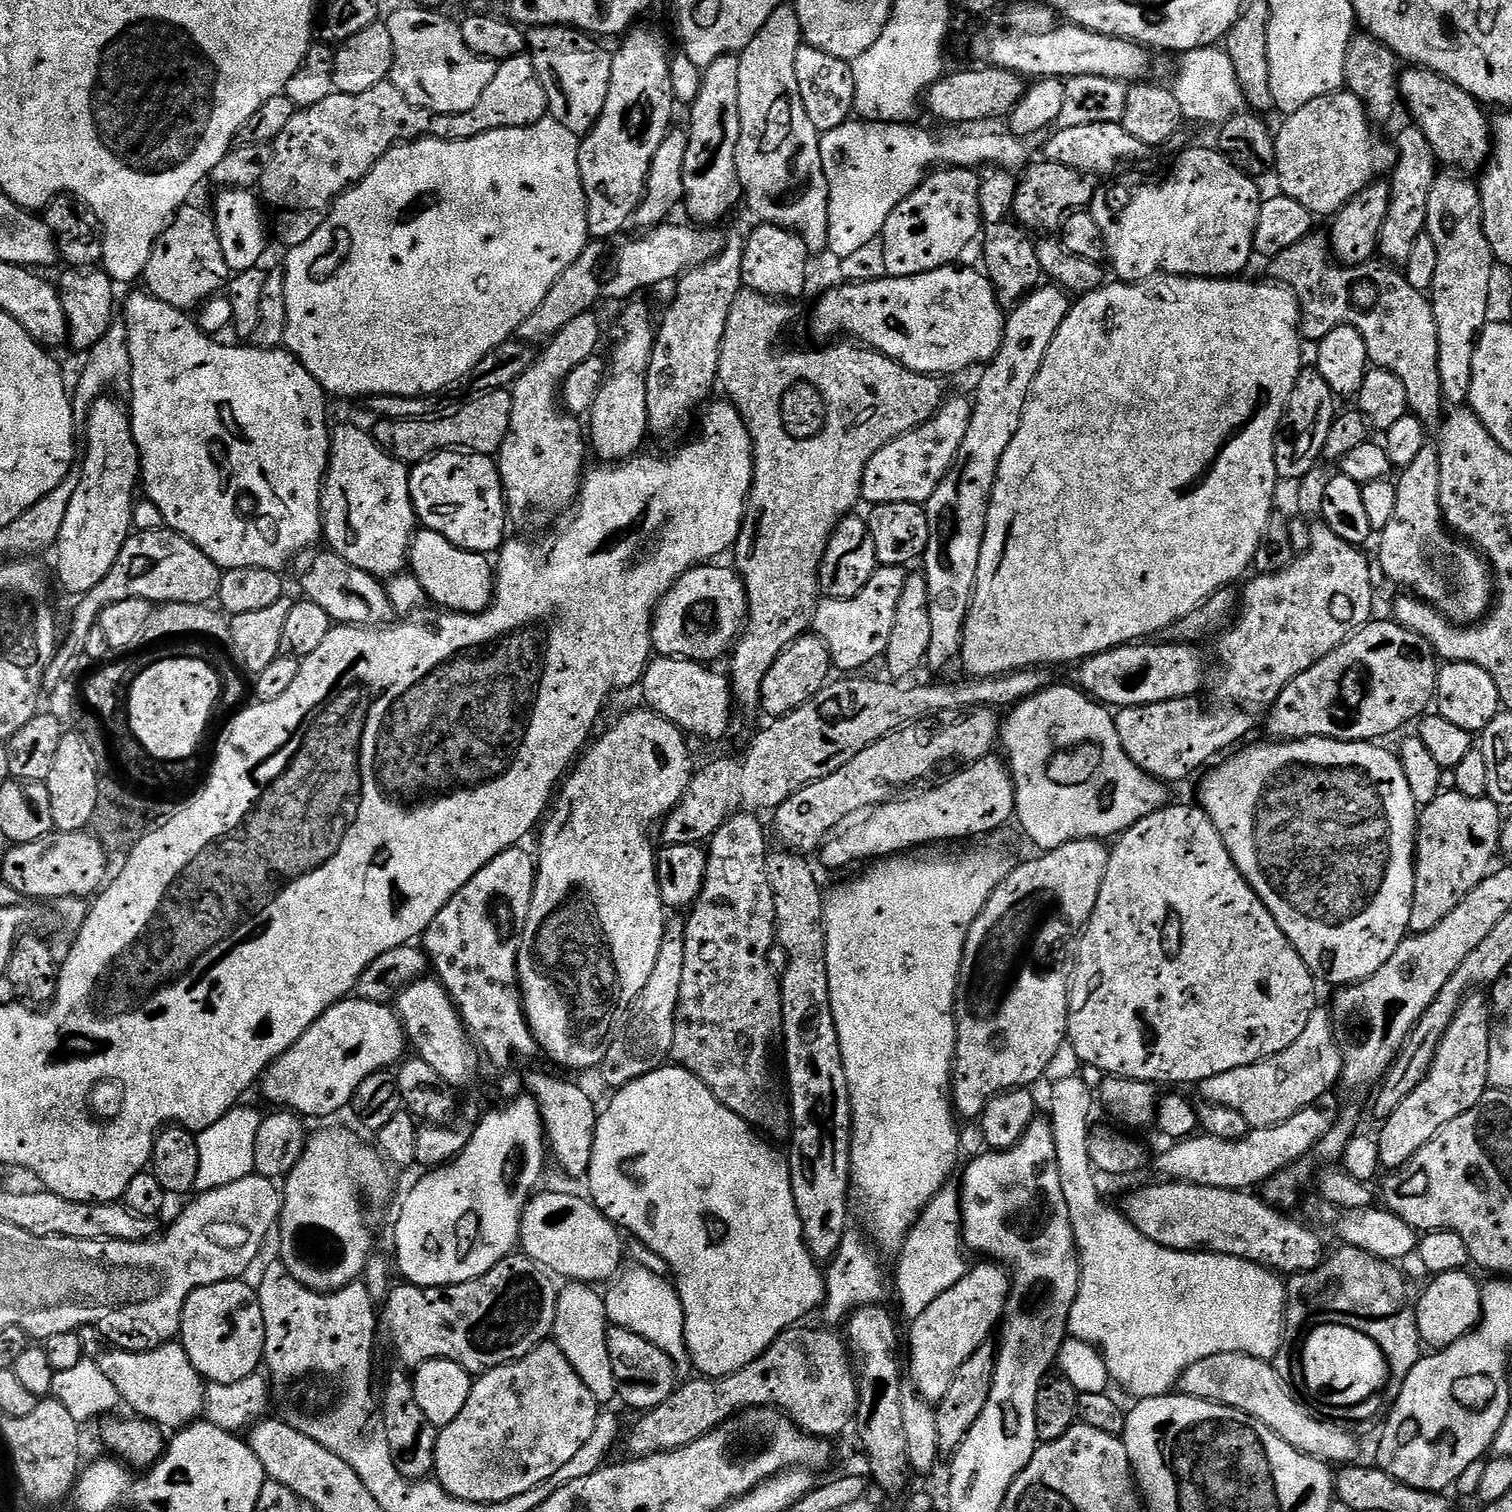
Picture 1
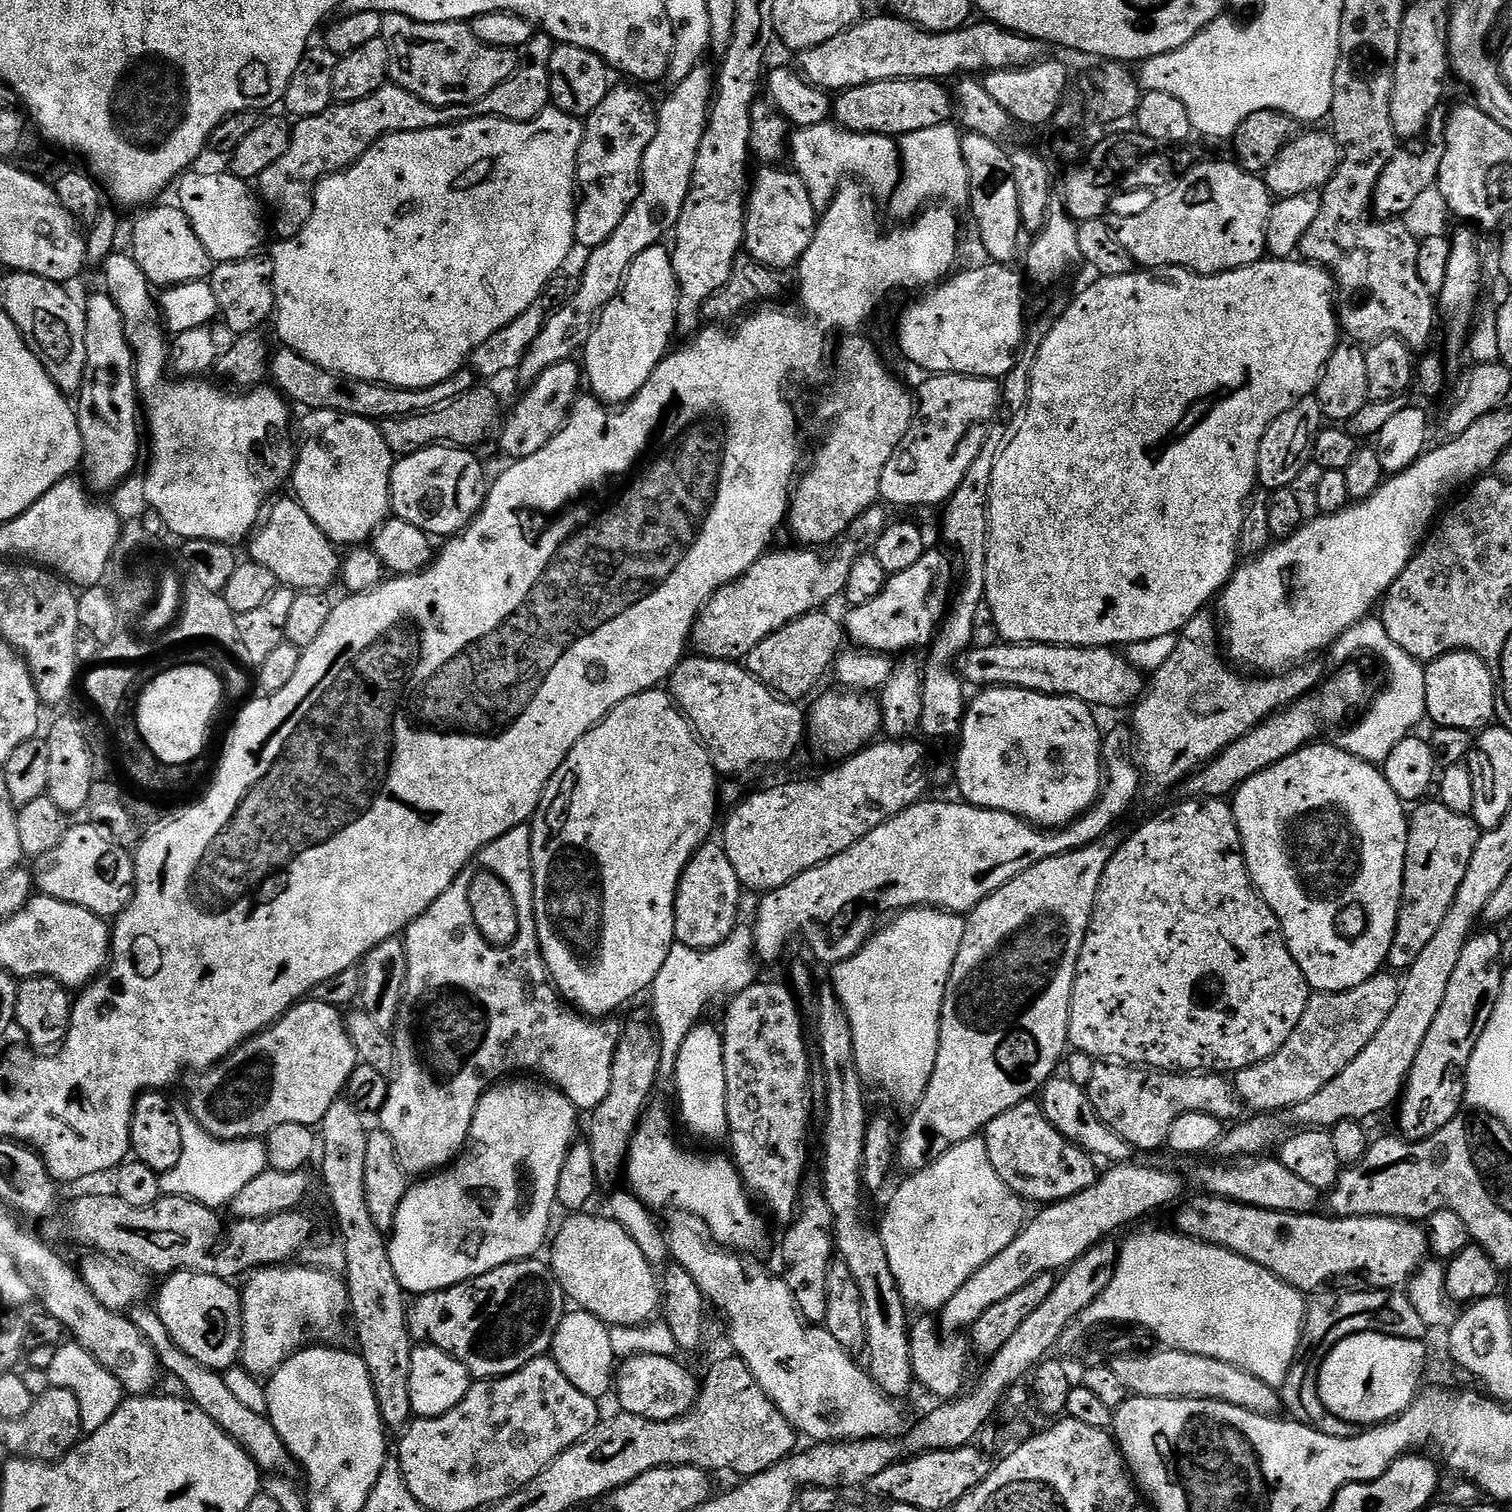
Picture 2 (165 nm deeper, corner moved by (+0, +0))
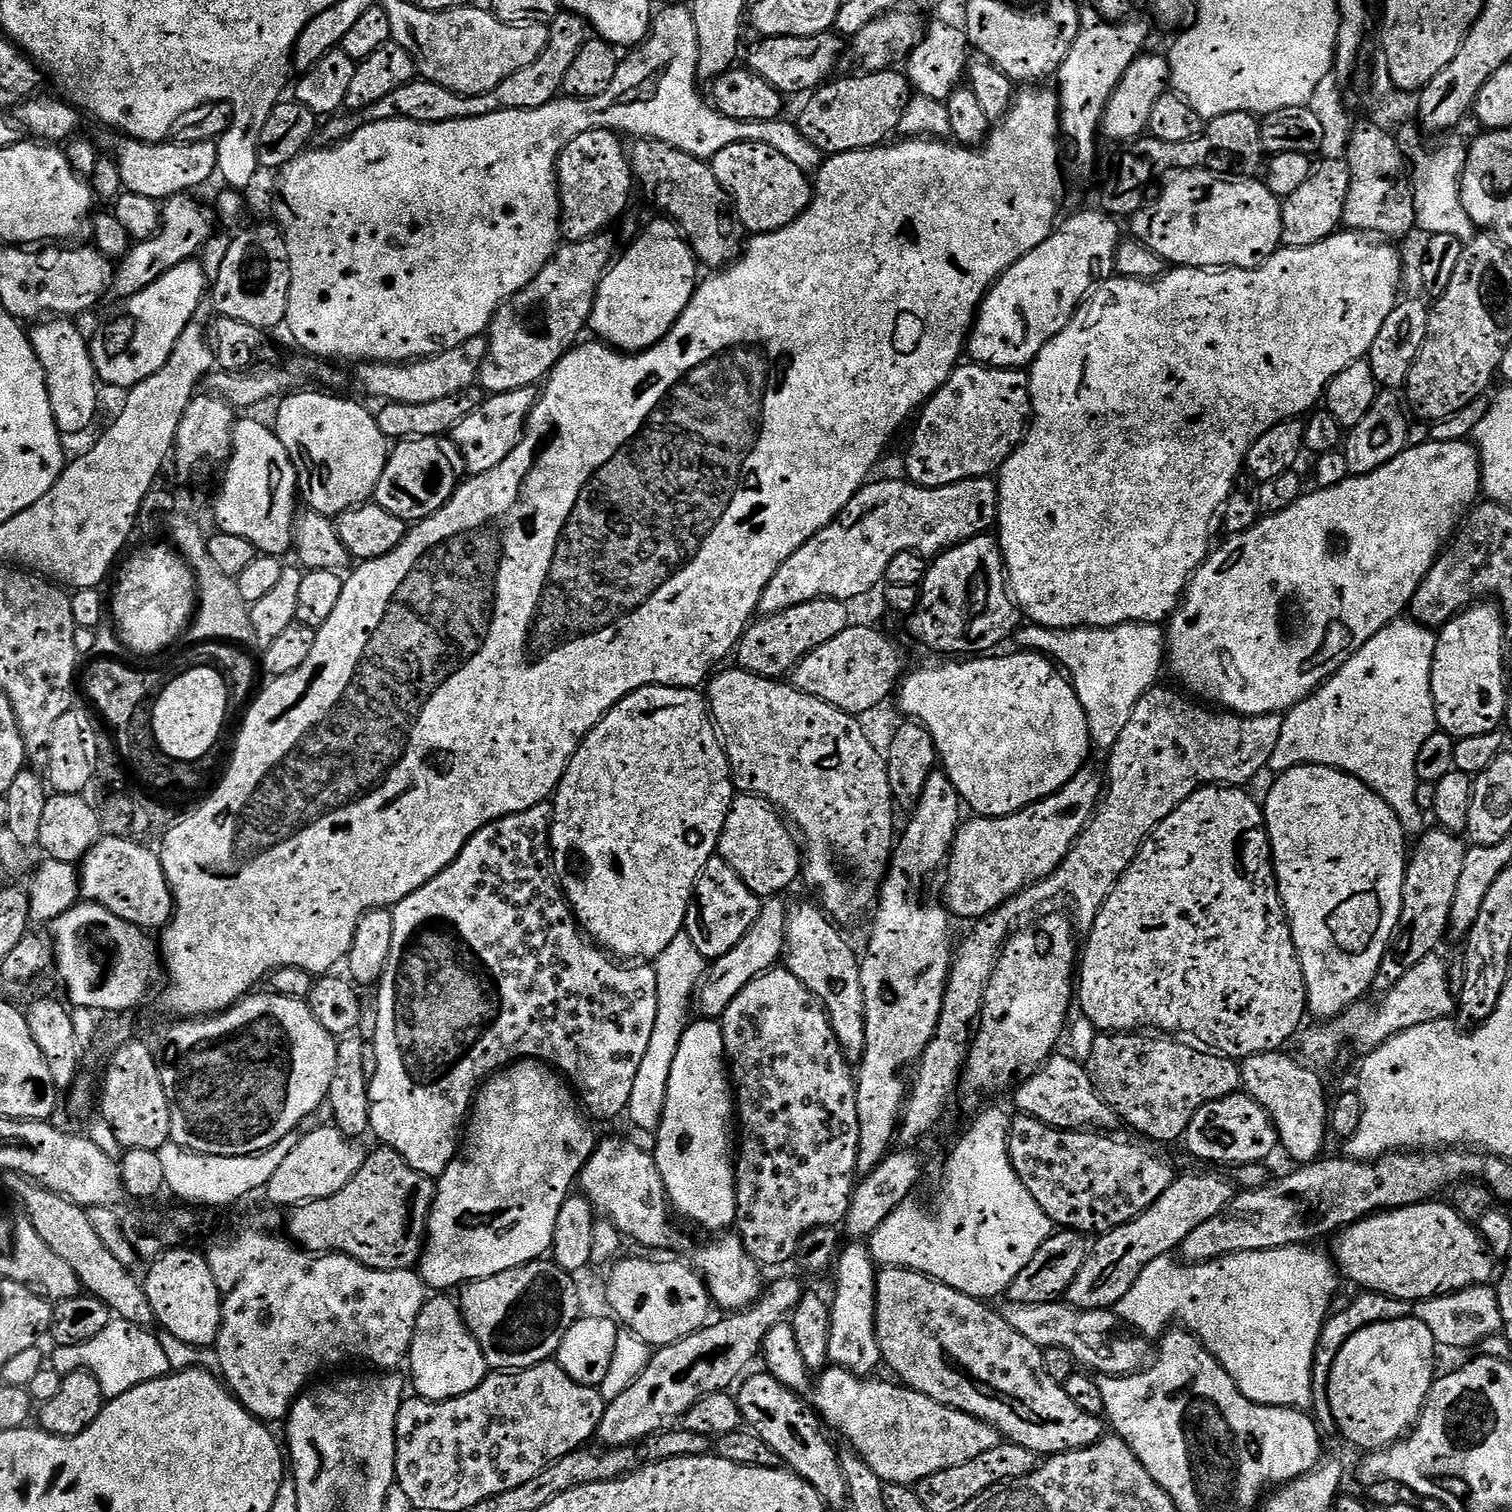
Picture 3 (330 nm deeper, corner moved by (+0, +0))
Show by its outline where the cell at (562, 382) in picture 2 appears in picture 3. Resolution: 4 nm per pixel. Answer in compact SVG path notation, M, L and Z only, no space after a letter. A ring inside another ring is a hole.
M533 386L522 390L506 390L489 395L483 404L478 406L462 422L452 427L450 439L456 443L460 456L464 459L464 468L472 476L481 476L494 466L498 466L506 460L518 446L523 436L524 427L527 424L529 414L533 410L536 401L540 399L541 389Z

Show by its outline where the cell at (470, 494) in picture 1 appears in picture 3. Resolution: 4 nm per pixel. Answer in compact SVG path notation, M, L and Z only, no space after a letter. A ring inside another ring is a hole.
M436 438L401 440L388 453L386 470L378 478L374 502L382 510L394 514L405 522L419 522L433 516L456 492L456 468L452 460L440 449Z

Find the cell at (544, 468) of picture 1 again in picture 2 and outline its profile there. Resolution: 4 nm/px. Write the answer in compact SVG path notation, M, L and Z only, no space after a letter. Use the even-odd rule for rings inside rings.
M708 62L696 64L694 70L690 70L690 74L686 74L686 78L675 81L674 87L676 89L665 98L664 105L662 103L659 105L656 114L654 142L650 142L650 146L646 146L646 154L642 158L640 193L634 198L626 218L622 218L618 230L614 230L614 234L610 234L610 238L606 238L606 242L602 242L602 246L593 248L587 253L588 265L585 266L584 273L580 276L580 284L578 280L568 299L549 315L544 329L540 331L538 338L534 338L530 350L522 358L518 369L521 385L533 384L542 374L542 370L550 370L550 366L554 366L558 362L573 359L583 349L585 342L590 338L596 320L600 317L600 312L620 292L620 287L623 286L624 279L628 276L634 258L638 258L638 254L642 254L646 250L650 250L650 246L661 243L665 239L663 236L667 232L669 235L675 229L678 218L682 214L682 206L686 202L686 194L692 185L694 158L698 158L698 146L702 142L702 134L708 125L708 110L712 107L716 87L713 66L711 68Z

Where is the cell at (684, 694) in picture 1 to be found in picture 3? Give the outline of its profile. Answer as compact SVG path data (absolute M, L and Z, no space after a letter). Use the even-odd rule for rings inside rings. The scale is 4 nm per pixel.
M739 666L731 667L717 671L707 681L706 699L728 756L735 791L761 796L794 825L802 841L802 880L816 891L819 907L840 926L862 919L877 903L898 832L892 817L894 801L887 759L872 745L861 721L849 712L799 692L783 679L755 676Z

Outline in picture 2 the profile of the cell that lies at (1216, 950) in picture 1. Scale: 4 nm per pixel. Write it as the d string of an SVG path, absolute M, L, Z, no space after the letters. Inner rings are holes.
M1227 799L1184 800L1173 808L1148 820L1129 840L1125 839L1110 858L1096 895L1092 921L1082 946L1082 954L1076 967L1076 981L1072 991L1072 1009L1068 1023L1068 1043L1074 1049L1096 1058L1111 1058L1116 1062L1127 1062L1149 1068L1203 1072L1215 1070L1221 1074L1249 1068L1274 1053L1294 1034L1294 1026L1302 1022L1302 1014L1310 999L1310 989L1298 962L1290 954L1282 926L1262 898L1248 872L1244 857L1244 843Z

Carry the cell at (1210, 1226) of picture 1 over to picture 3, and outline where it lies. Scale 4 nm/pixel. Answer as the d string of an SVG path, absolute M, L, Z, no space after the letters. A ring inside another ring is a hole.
M1425 1202L1405 1208L1380 1210L1365 1216L1357 1224L1349 1224L1335 1237L1334 1263L1339 1275L1357 1284L1357 1289L1381 1292L1395 1300L1421 1302L1437 1296L1451 1296L1465 1288L1491 1285L1498 1272L1497 1257L1492 1255L1488 1244L1469 1221L1461 1218L1451 1203Z

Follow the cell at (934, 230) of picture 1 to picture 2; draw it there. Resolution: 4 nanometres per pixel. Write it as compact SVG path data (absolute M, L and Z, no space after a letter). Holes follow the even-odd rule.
M952 122L932 126L929 129L912 131L899 139L899 150L901 159L901 175L895 192L888 199L891 214L904 222L919 215L936 198L952 198L953 205L969 203L969 170L965 158L962 155L961 142L963 135L958 132L959 127Z

